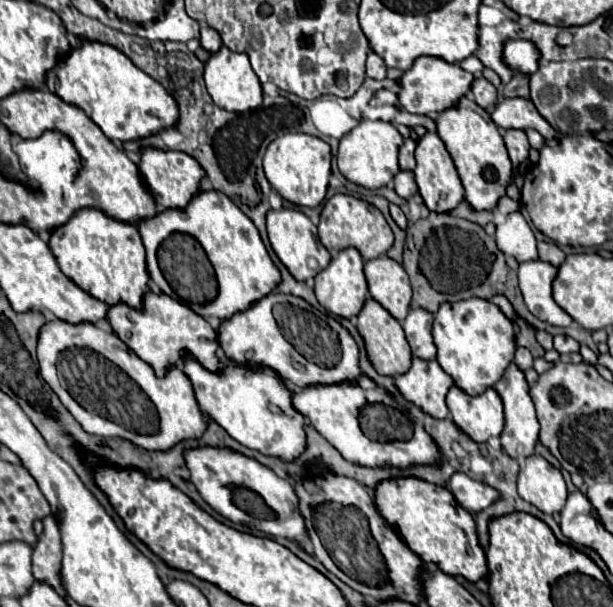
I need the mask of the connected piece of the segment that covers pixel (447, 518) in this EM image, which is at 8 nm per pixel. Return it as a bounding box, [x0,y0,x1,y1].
[375,477,489,583]

